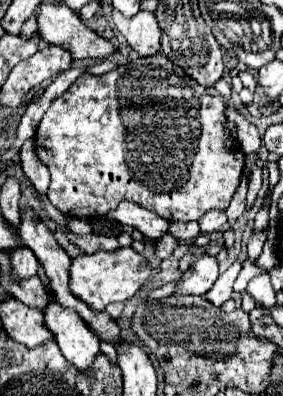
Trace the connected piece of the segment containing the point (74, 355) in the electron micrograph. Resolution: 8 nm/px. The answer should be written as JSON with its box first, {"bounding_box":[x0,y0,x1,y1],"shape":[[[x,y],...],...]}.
{"bounding_box":[43,300,101,372],"shape":[[[55,300],[43,310],[47,328],[55,334],[55,340],[61,348],[61,354],[81,372],[93,368],[95,356],[101,352],[99,338],[89,330],[83,318],[71,308],[59,306]]]}

